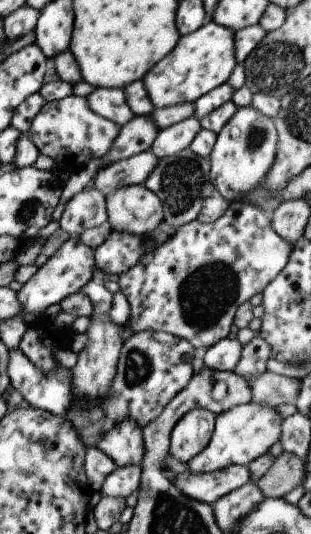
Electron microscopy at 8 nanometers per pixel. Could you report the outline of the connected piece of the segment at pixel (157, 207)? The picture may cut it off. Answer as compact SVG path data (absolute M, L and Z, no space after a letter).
M143 184L113 189L104 196L106 220L113 230L145 236L164 221L161 201Z

